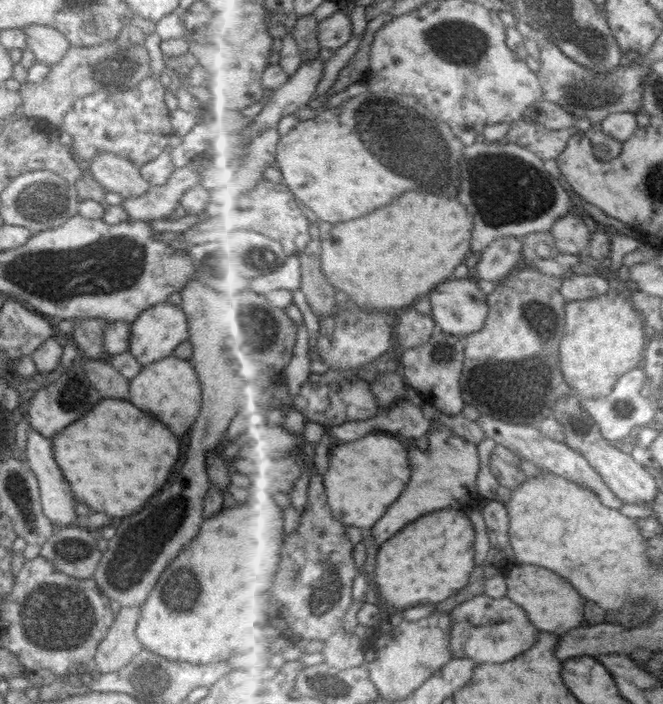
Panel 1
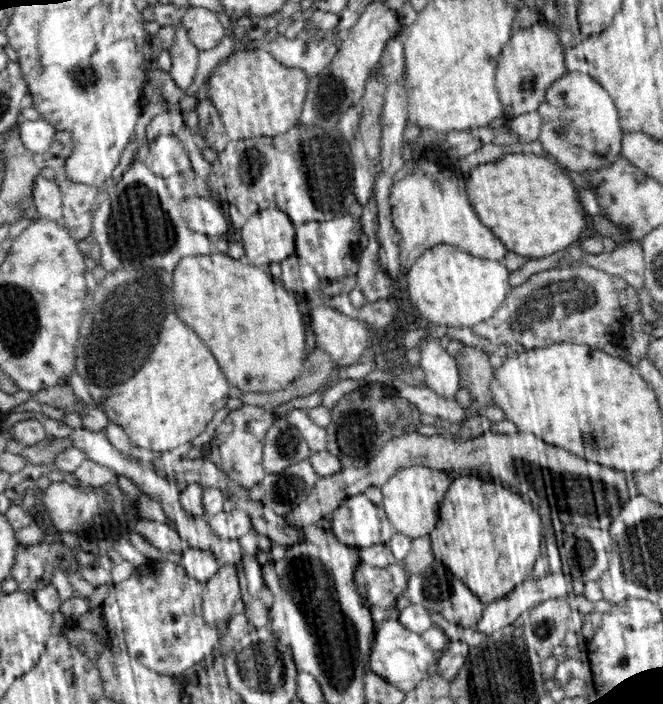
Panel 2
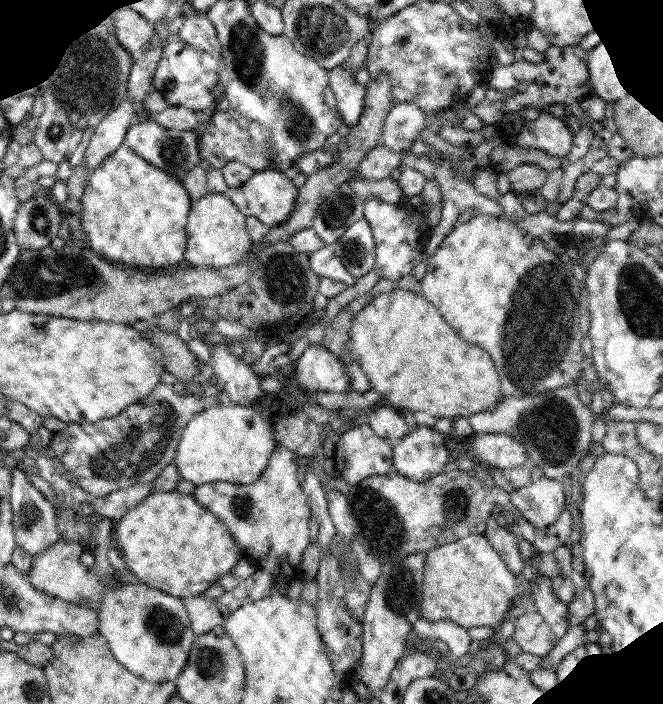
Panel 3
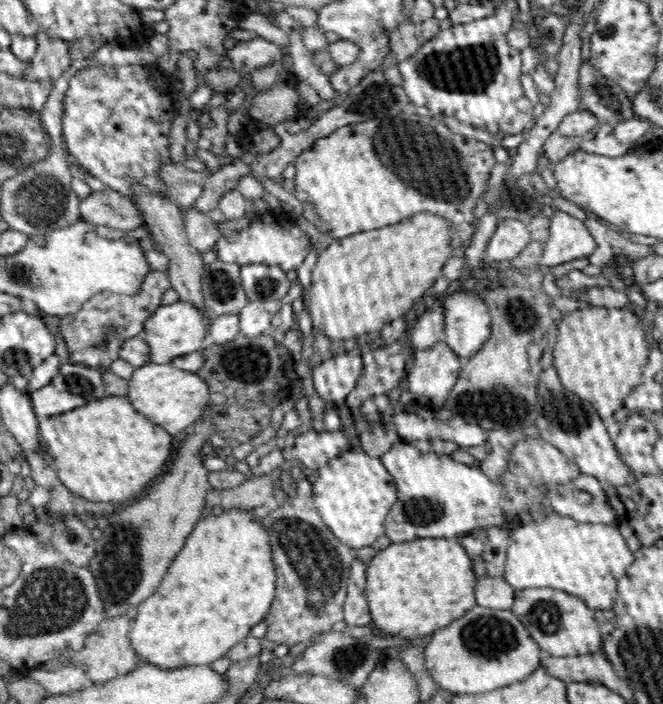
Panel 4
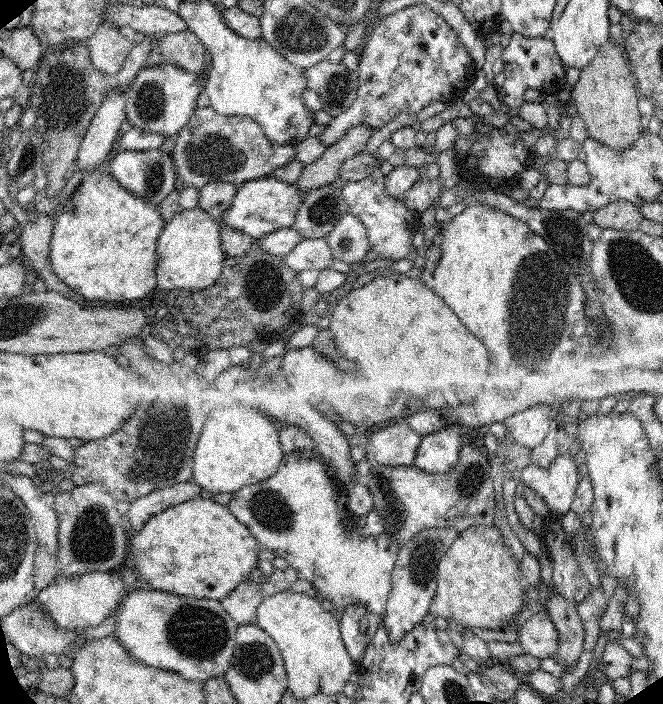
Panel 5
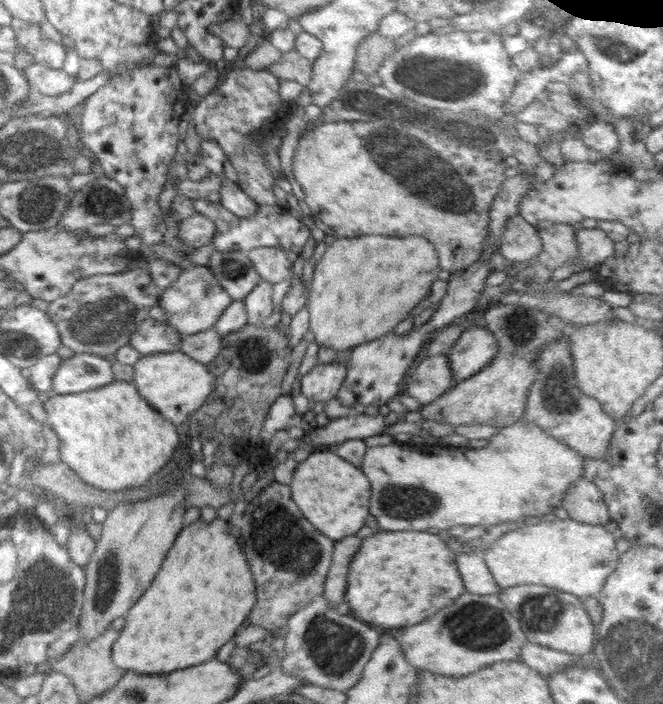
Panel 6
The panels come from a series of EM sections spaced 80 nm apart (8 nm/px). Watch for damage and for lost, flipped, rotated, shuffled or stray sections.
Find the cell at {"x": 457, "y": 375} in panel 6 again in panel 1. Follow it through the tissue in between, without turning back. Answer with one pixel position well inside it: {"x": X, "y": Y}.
{"x": 459, "y": 307}

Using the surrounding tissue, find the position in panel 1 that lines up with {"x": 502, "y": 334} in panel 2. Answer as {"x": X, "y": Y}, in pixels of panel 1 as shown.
{"x": 301, "y": 513}

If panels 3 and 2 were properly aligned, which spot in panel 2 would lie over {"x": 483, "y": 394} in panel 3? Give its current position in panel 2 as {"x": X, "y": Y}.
{"x": 195, "y": 273}

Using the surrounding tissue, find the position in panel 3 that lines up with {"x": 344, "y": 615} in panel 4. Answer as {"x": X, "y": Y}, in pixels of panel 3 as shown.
{"x": 107, "y": 493}

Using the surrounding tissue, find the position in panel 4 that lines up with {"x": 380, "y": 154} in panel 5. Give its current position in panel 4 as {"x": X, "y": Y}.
{"x": 197, "y": 214}

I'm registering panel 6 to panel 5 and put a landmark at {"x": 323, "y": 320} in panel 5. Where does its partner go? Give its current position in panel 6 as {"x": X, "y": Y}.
{"x": 311, "y": 335}

